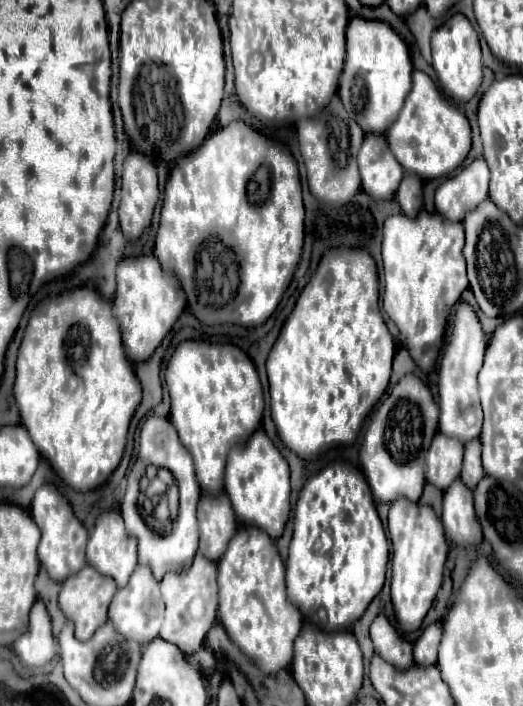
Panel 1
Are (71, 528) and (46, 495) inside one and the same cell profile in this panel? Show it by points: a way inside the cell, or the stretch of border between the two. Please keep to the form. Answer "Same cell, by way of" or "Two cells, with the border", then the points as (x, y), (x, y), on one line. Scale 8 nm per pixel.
Same cell, by way of (73, 524)

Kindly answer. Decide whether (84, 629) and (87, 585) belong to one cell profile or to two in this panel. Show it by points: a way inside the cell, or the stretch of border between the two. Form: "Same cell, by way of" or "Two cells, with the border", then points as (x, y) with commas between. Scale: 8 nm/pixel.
Same cell, by way of (88, 629)

